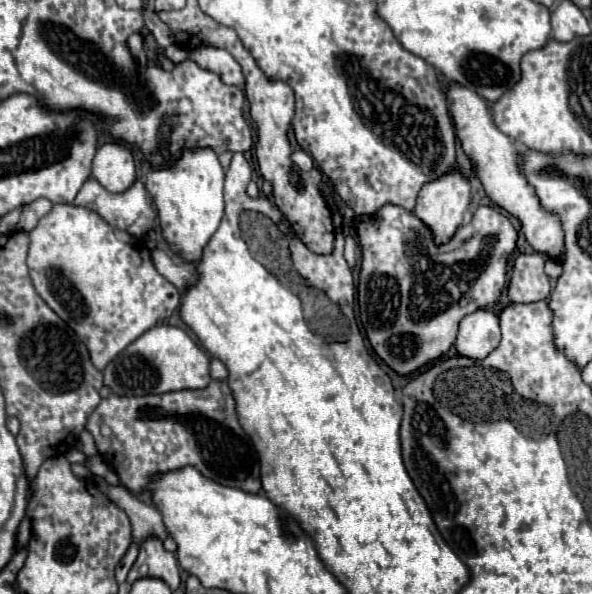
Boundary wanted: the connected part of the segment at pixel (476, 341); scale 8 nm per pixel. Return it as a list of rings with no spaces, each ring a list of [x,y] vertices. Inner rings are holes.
[[[481,308],[461,320],[455,348],[457,354],[479,360],[491,354],[499,346],[499,340],[501,340],[501,330],[497,314]]]

